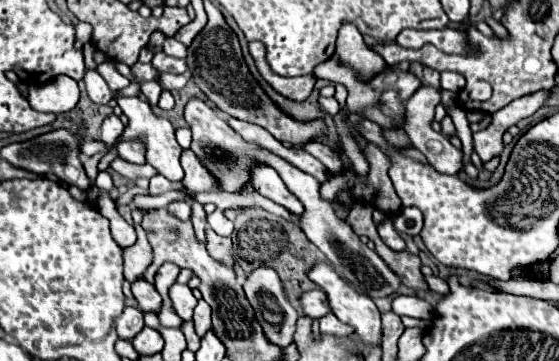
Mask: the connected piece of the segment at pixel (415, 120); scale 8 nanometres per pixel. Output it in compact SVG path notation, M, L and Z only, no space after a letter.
M419 86L417 92L407 100L407 124L405 124L405 132L407 136L411 138L411 144L421 150L427 158L427 162L443 172L443 174L457 174L461 168L463 168L463 152L459 148L455 148L447 136L443 134L437 134L433 128L431 128L431 122L433 122L433 110L435 106L441 102L441 94L437 88L433 86Z

